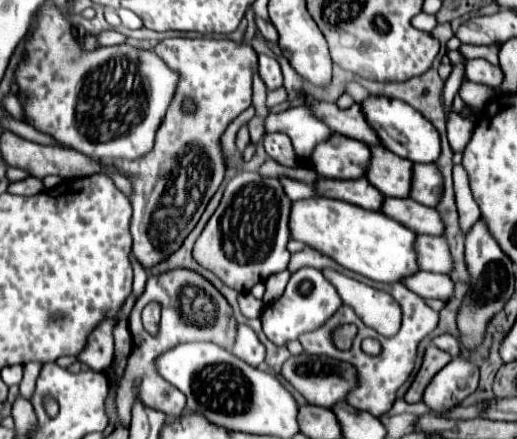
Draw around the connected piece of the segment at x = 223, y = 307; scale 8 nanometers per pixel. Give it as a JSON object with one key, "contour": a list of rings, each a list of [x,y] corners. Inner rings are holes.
{"contour":[[[170,269],[166,273],[160,273],[156,277],[148,277],[146,281],[146,289],[144,293],[138,297],[130,319],[128,319],[128,327],[132,333],[132,353],[128,357],[128,367],[126,367],[126,375],[120,383],[118,389],[118,417],[120,421],[130,421],[130,407],[132,407],[132,379],[140,377],[140,399],[144,405],[158,409],[162,413],[166,413],[168,417],[178,417],[184,411],[186,405],[186,397],[184,393],[172,385],[171,389],[164,389],[164,379],[154,371],[154,359],[176,347],[178,343],[186,343],[186,341],[212,341],[224,349],[232,349],[234,341],[236,341],[236,317],[234,311],[230,307],[230,303],[226,301],[226,297],[200,273],[192,271],[192,269]],[[156,301],[162,305],[162,321],[158,327],[156,335],[150,335],[140,321],[140,313],[142,309],[150,303]],[[232,323],[232,327],[230,327]]]}

